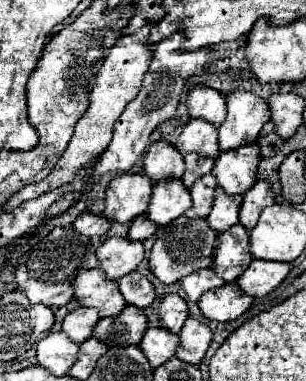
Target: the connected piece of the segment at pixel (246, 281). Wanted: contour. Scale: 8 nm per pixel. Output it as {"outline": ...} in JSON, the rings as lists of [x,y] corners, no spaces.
{"outline":[[[252,260],[250,266],[236,278],[238,288],[252,296],[252,298],[262,298],[268,292],[272,292],[290,272],[288,264],[278,264],[270,260]]]}

